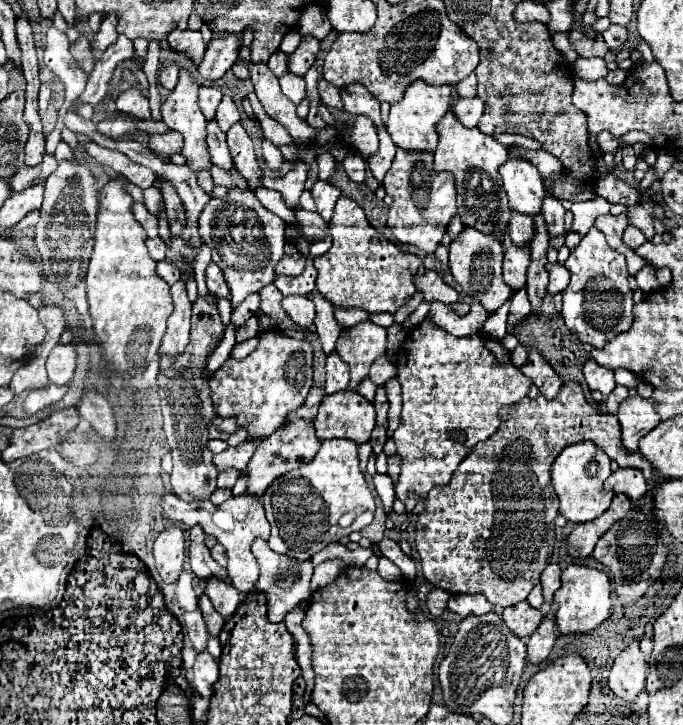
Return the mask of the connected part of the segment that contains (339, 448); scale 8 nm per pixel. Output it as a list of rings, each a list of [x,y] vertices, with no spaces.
[[[346,438],[324,440],[322,448],[314,456],[314,460],[310,460],[308,464],[304,464],[296,470],[286,472],[284,476],[276,478],[268,486],[266,494],[262,496],[262,504],[266,510],[266,518],[272,526],[268,546],[274,552],[282,552],[282,554],[294,556],[298,560],[308,560],[310,556],[320,552],[326,544],[338,542],[342,536],[348,536],[354,530],[362,530],[374,518],[374,496],[360,470],[358,444],[354,440],[346,440]]]

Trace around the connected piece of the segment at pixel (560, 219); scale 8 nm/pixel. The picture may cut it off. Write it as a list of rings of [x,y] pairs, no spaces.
[[[550,192],[544,198],[542,212],[544,212],[544,220],[546,220],[546,228],[548,228],[550,236],[558,236],[566,230],[564,228],[564,212],[566,210],[564,210],[562,202],[558,198],[554,198]]]

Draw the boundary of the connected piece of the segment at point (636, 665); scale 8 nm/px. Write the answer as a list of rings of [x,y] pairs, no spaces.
[[[634,640],[616,656],[610,670],[608,686],[616,696],[624,698],[626,702],[632,702],[636,694],[644,688],[646,676],[648,662],[644,660],[642,650],[638,648],[638,640]]]

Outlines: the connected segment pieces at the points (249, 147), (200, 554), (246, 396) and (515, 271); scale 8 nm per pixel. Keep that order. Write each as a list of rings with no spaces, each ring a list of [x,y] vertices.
[[[236,122],[230,130],[228,130],[228,148],[234,160],[234,166],[240,170],[240,174],[248,180],[250,190],[256,190],[260,186],[260,178],[262,178],[262,170],[256,162],[256,154],[254,154],[254,144],[250,140],[250,136],[246,134],[246,130],[242,128],[240,122]]]
[[[200,526],[190,528],[190,568],[200,578],[226,578],[226,568],[218,566],[206,548],[206,534]]]
[[[282,330],[262,332],[258,346],[244,360],[226,360],[212,376],[212,400],[218,416],[236,416],[238,426],[248,428],[250,438],[266,438],[286,422],[286,414],[298,408],[312,388],[312,344],[286,336]]]
[[[508,246],[504,252],[504,280],[512,290],[526,286],[526,268],[530,262],[528,246]]]

